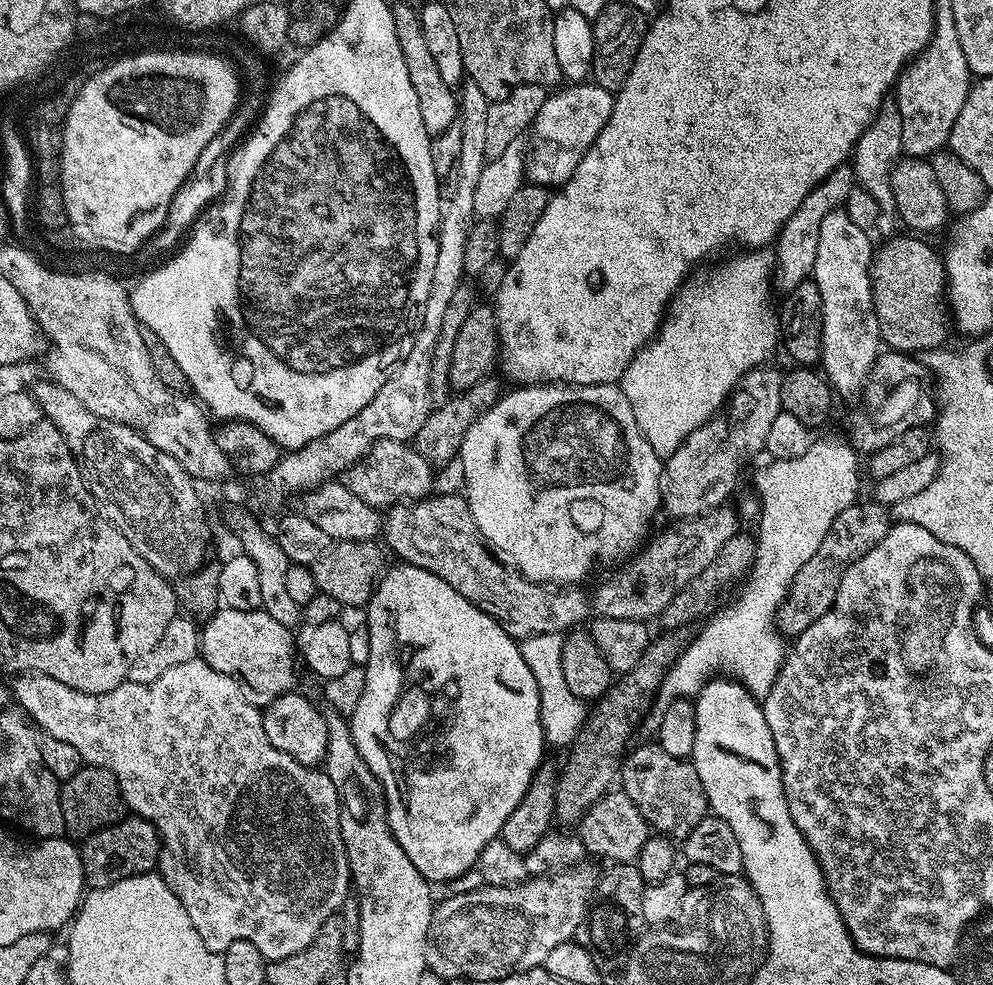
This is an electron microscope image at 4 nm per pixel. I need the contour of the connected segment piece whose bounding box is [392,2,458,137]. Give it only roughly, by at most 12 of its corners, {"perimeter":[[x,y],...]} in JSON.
{"perimeter":[[392,4],[394,34],[429,137],[458,120],[438,74],[420,13]]}

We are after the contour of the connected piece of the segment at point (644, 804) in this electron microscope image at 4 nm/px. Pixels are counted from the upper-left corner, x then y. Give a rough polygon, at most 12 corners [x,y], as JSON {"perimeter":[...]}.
{"perimeter":[[659,743],[623,757],[618,784],[682,842],[709,815],[702,778]]}

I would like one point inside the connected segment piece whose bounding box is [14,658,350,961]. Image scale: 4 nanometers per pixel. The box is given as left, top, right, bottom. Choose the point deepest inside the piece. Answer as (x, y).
(251, 842)

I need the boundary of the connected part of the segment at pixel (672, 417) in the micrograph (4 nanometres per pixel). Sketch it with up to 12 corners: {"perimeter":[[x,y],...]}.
{"perimeter":[[774,260],[685,283],[618,381],[667,458],[778,344]]}

